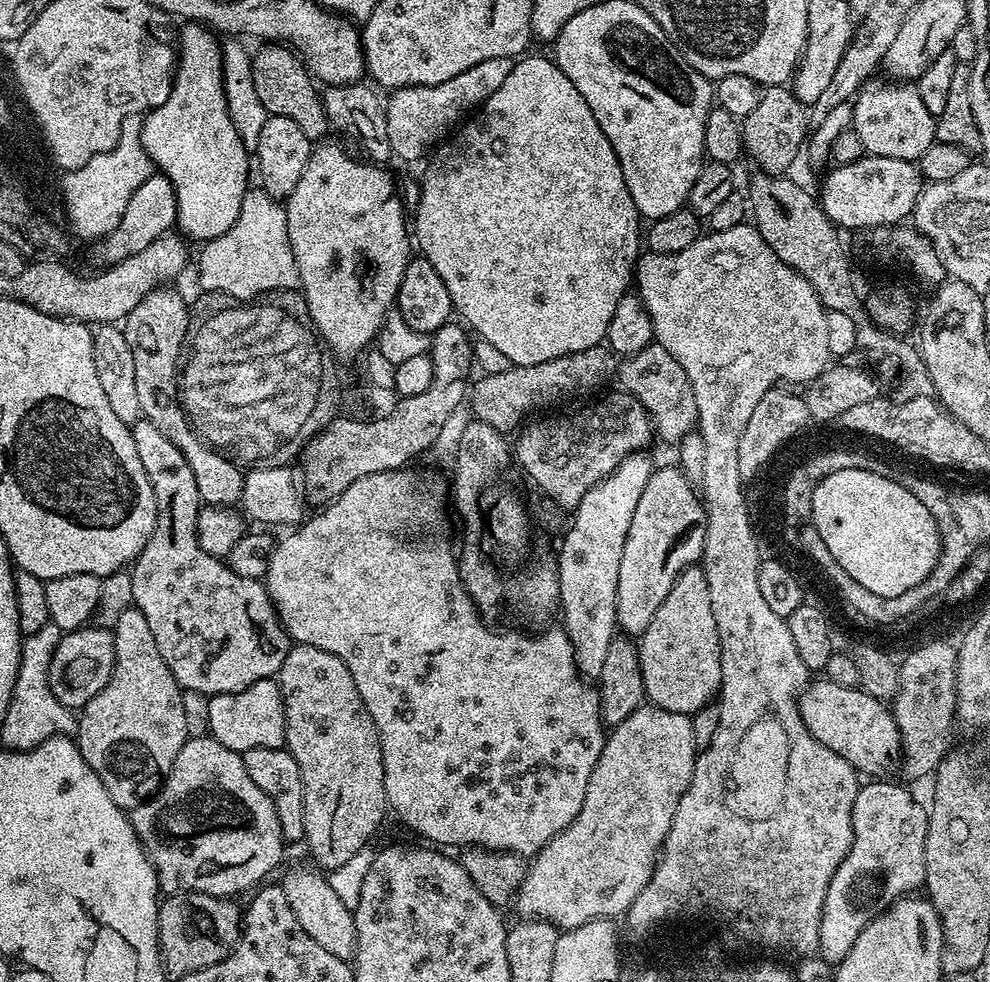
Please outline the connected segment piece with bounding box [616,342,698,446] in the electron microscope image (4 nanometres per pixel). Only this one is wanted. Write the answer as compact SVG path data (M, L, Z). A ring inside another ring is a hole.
M648 344L638 354L625 357L617 365L617 381L625 391L638 398L652 419L657 437L662 441L677 445L687 433L697 425L697 403L693 386L686 376L686 370L678 360L661 344Z

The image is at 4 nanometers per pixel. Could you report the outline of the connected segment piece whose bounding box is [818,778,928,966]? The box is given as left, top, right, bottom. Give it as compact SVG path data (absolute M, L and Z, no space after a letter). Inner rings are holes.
M876 778L865 783L854 798L852 845L838 870L834 870L830 886L826 886L818 930L819 955L825 956L832 966L846 958L858 934L866 930L874 917L881 916L897 900L924 888L928 808L920 805L902 785L886 781Z

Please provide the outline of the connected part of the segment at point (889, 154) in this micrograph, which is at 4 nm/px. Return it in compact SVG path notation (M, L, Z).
M870 79L856 93L851 131L862 138L862 146L869 156L919 161L920 156L936 143L936 117L930 114L930 110L926 110L915 83L883 84L878 79Z

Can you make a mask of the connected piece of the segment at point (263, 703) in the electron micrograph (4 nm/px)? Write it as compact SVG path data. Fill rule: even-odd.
M275 679L259 680L246 690L230 694L218 694L209 699L210 726L208 731L212 739L235 752L244 753L255 748L283 748L286 741L286 718L284 717L284 699L280 685Z

